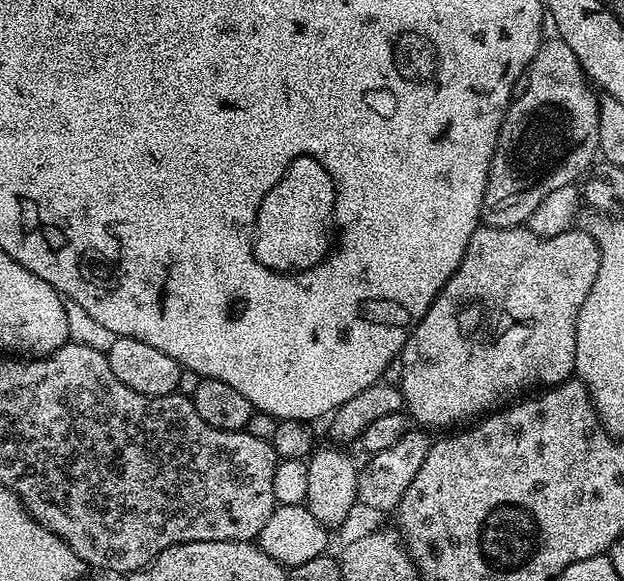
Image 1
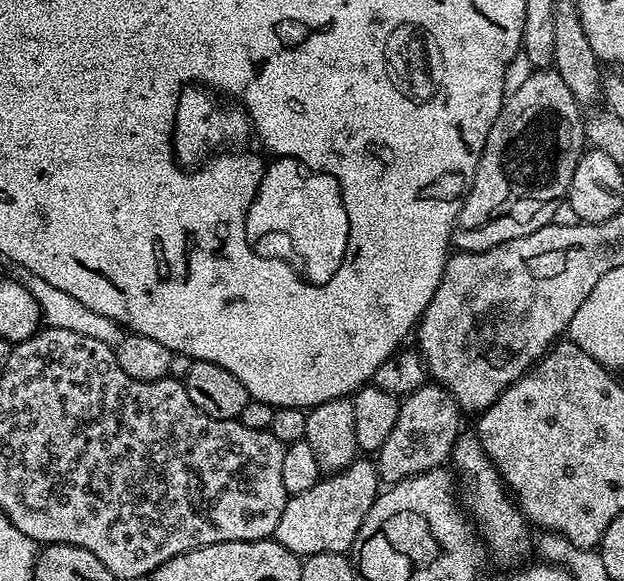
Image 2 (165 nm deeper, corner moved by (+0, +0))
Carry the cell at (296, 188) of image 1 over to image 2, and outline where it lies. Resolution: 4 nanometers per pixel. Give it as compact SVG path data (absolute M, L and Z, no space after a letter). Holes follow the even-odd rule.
M294 158L284 160L284 164L272 166L268 180L262 180L260 200L255 200L250 213L253 221L261 220L268 227L265 236L252 235L252 244L260 248L260 256L273 262L289 260L295 271L309 284L325 284L342 266L344 251L348 245L348 219L344 209L344 199L340 196L340 186L327 176L312 176L305 168L296 168Z

